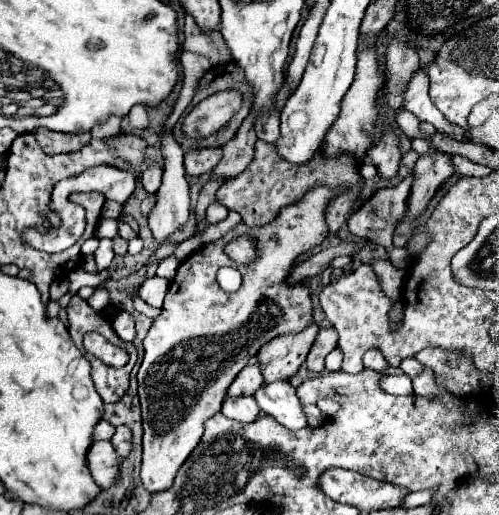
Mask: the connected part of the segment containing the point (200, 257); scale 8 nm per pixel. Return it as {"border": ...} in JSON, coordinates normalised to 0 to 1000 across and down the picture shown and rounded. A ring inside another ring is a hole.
{"border":[[[637,361],[621,369],[597,396],[573,400],[541,435],[521,443],[477,435],[441,466],[409,474],[361,513],[353,540],[341,548],[325,610],[305,625],[289,656],[289,699],[277,718],[277,769],[285,784],[289,823],[289,882],[281,928],[297,955],[321,955],[345,944],[357,909],[405,850],[409,816],[441,800],[457,750],[469,742],[473,726],[497,707],[497,699],[521,680],[521,672],[561,649],[609,641],[625,625],[625,586],[617,559],[609,551],[573,555],[569,540],[597,497],[621,489],[653,462],[657,443],[649,431],[649,404],[661,392],[665,377],[669,373],[661,365]],[[485,454],[513,462],[513,501],[501,513],[477,513],[449,489],[449,478]],[[445,517],[469,517],[485,532],[485,555],[465,571],[449,567],[433,548],[433,528]]]}

